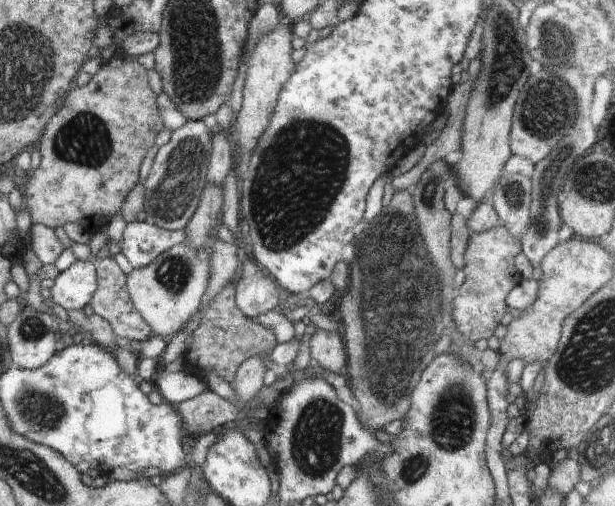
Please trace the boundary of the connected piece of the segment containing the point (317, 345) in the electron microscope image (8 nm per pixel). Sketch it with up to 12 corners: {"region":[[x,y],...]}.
{"region":[[317,328],[310,354],[321,367],[348,375],[337,331]]}

